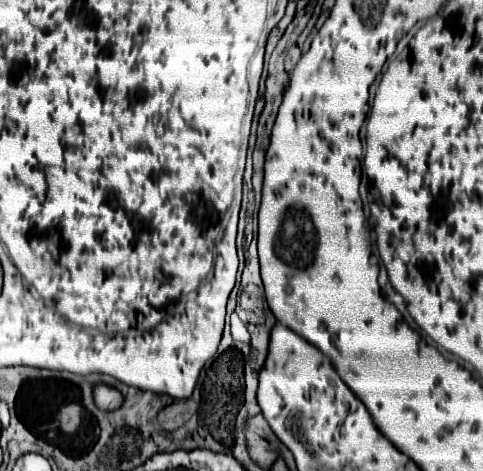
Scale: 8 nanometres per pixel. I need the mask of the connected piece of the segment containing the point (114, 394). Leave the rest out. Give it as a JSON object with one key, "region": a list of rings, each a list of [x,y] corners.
{"region":[[[95,384],[93,386],[93,400],[95,400],[95,406],[105,410],[105,412],[111,412],[111,410],[117,410],[123,406],[123,394],[119,390],[115,390],[113,386],[109,384]]]}

